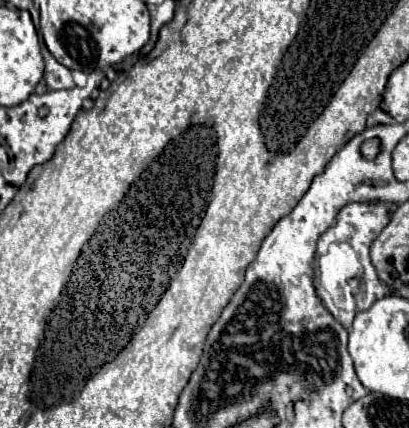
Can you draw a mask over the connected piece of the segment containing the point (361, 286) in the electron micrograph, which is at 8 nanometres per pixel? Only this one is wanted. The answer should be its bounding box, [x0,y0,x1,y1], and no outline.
[315,203,389,325]

